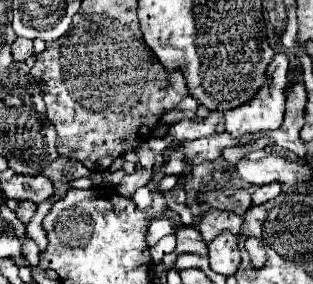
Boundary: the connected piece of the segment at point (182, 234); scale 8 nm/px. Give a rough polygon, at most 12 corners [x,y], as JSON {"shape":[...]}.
{"shape":[[178,226],[176,250],[162,258],[168,268],[180,254],[208,256],[196,228]]}

